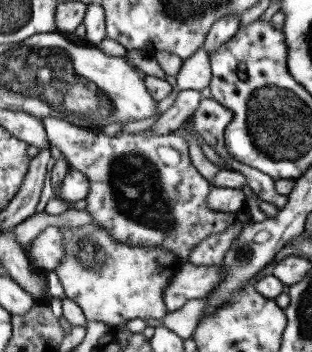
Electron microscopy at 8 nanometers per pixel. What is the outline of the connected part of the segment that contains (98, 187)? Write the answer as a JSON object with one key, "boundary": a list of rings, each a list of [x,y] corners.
{"boundary":[[[56,117],[40,119],[49,141],[49,146],[57,147],[68,166],[87,178],[89,191],[85,196],[85,210],[91,214],[91,223],[105,228],[113,240],[135,244],[135,246],[159,246],[176,255],[182,262],[188,260],[193,246],[205,236],[225,230],[233,222],[234,213],[211,211],[206,207],[205,196],[209,185],[189,161],[187,143],[176,132],[167,135],[153,135],[149,129],[134,134],[117,132],[109,137],[100,130],[82,128],[77,122]]]}

